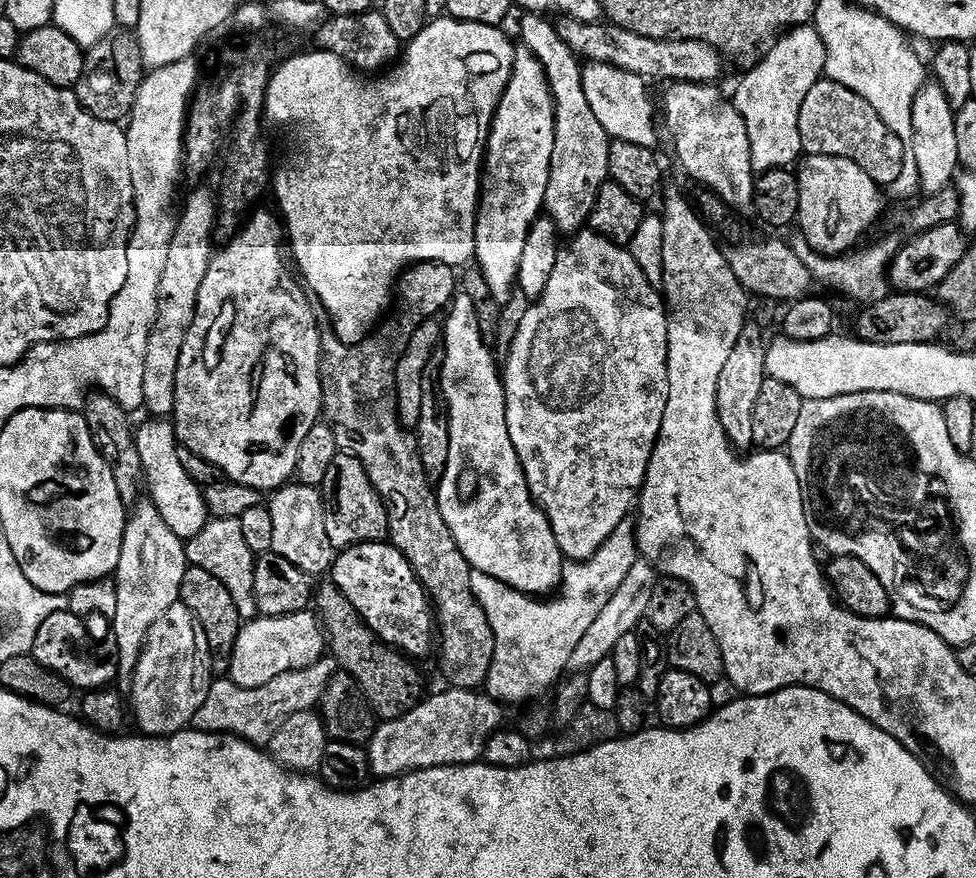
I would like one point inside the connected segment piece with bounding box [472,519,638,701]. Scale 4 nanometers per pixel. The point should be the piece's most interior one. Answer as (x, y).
(549, 626)

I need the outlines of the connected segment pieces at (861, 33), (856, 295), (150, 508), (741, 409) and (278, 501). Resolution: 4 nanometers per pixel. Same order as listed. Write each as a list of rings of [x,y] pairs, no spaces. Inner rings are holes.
[[[822,16],[815,21],[814,26],[826,48],[824,76],[839,84],[844,83],[846,90],[854,90],[854,94],[866,98],[866,102],[878,110],[878,118],[882,118],[882,122],[886,122],[886,126],[898,134],[904,145],[911,145],[914,138],[914,98],[918,98],[925,86],[926,64],[908,45],[909,37],[885,16],[876,16],[876,25],[864,24],[853,32],[847,32],[844,28],[832,29],[831,18]]]
[[[802,234],[795,235],[787,237],[786,243],[798,256],[802,266],[806,266],[808,275],[817,285],[821,284],[822,287],[829,288],[830,291],[837,292],[838,295],[845,296],[846,299],[853,300],[854,303],[861,304],[861,306],[877,304],[889,296],[888,269],[892,266],[892,259],[900,253],[901,241],[884,240],[881,244],[874,245],[873,248],[861,247],[855,254],[823,256],[821,252],[815,252],[812,249],[806,237]]]
[[[142,502],[134,511],[136,513],[131,513],[124,531],[122,554],[114,573],[116,614],[110,620],[116,631],[116,648],[120,651],[119,675],[124,678],[131,677],[136,671],[140,651],[144,648],[154,622],[158,622],[158,618],[162,618],[170,606],[178,603],[182,578],[190,567],[185,541],[166,526],[155,506],[151,502]]]
[[[752,322],[744,327],[734,350],[730,350],[730,358],[726,366],[722,366],[722,374],[718,378],[718,398],[716,409],[722,422],[722,430],[728,435],[728,441],[737,450],[748,450],[753,447],[754,438],[754,405],[758,403],[758,393],[766,379],[766,347],[765,333],[761,325]]]
[[[299,482],[289,483],[271,497],[270,507],[274,518],[274,546],[272,552],[294,562],[298,570],[313,578],[327,573],[334,563],[334,549],[326,534],[324,498],[319,487],[310,488]]]

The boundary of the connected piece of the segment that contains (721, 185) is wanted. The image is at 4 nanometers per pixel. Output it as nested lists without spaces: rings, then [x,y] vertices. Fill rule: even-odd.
[[[673,83],[672,88],[668,92],[668,101],[664,104],[664,112],[668,115],[668,132],[672,135],[672,144],[676,147],[676,156],[680,159],[682,167],[688,171],[688,176],[692,180],[697,180],[697,185],[710,189],[714,194],[718,194],[722,198],[722,202],[726,202],[737,213],[744,214],[744,211],[753,207],[756,198],[756,176],[752,170],[752,155],[750,154],[750,134],[746,134],[746,122],[742,118],[742,114],[738,114],[735,103],[731,99],[728,100],[719,92],[718,87],[709,86],[708,84],[690,84],[690,83]]]

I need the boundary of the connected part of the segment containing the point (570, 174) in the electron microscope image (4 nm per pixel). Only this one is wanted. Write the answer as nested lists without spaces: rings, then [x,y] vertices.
[[[528,14],[525,17],[520,24],[520,36],[524,39],[521,40],[523,47],[533,52],[544,67],[556,106],[554,158],[550,162],[550,182],[546,186],[544,212],[556,223],[560,234],[576,234],[591,221],[600,187],[609,179],[610,137],[602,128],[602,122],[594,118],[590,102],[586,102],[581,61],[561,38],[557,25],[552,25],[548,21],[551,19],[540,14]]]

